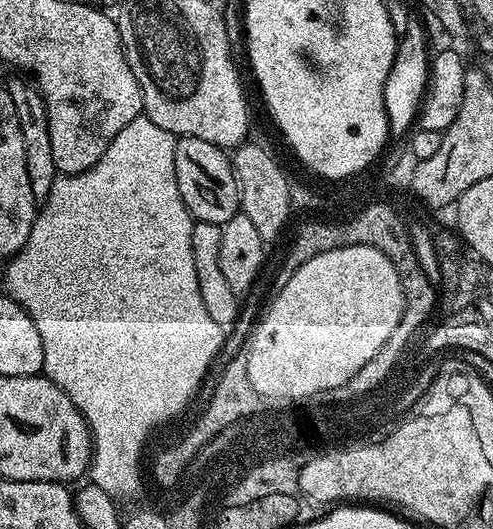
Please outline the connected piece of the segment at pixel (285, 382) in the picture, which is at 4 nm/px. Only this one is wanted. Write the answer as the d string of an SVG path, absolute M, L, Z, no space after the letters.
M355 243L353 247L336 247L330 252L322 252L319 256L304 261L300 269L297 269L296 273L289 278L288 285L277 291L273 297L275 299L269 300L264 314L259 318L254 330L250 332L254 337L254 351L248 352L248 374L250 379L254 379L256 389L270 391L270 395L279 397L306 395L306 391L313 391L318 397L323 393L329 393L334 388L334 383L343 383L343 380L352 373L360 373L360 369L364 369L364 365L368 365L368 361L372 361L376 353L380 353L384 341L392 337L396 325L400 325L402 315L406 312L406 293L402 290L401 274L394 268L394 262L384 252L375 247L369 247L367 243Z

